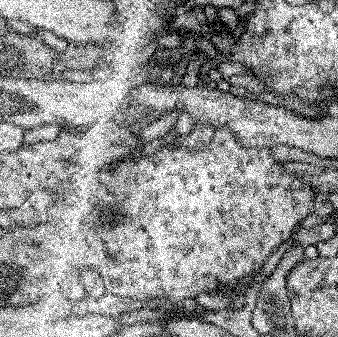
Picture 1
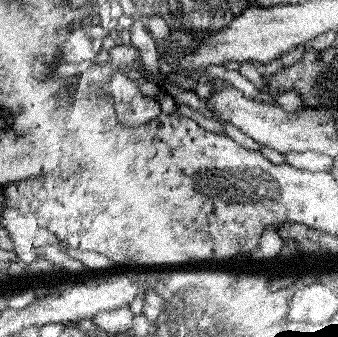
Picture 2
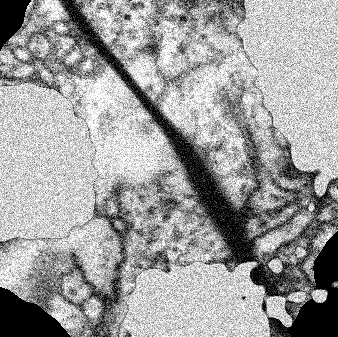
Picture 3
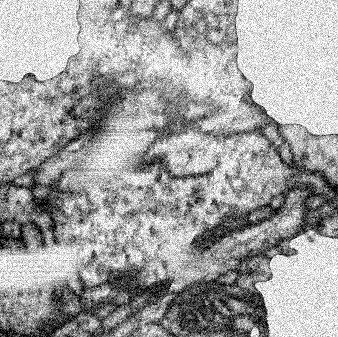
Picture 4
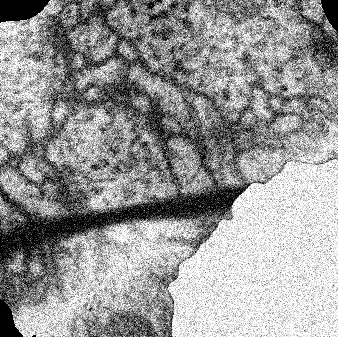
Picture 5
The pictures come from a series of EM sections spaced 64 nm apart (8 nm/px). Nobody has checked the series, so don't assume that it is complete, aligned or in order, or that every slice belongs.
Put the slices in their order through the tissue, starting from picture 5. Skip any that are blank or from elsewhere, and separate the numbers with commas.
5, 4, 3, 1, 2

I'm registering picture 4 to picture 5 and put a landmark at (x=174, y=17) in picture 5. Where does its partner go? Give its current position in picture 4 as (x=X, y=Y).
(x=23, y=120)

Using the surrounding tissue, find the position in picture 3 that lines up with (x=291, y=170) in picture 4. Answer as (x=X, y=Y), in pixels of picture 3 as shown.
(x=135, y=242)

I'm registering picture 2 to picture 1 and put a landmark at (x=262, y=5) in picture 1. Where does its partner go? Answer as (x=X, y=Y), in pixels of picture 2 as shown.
(x=52, y=0)

